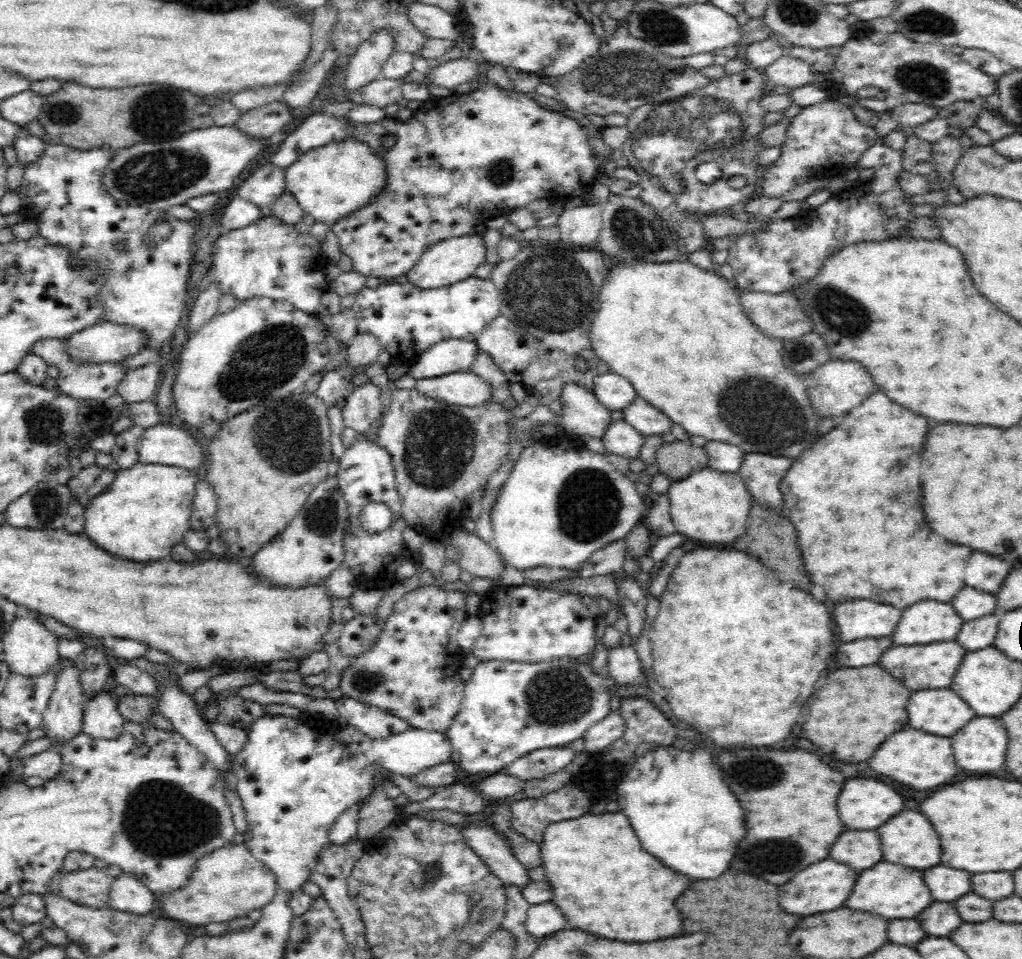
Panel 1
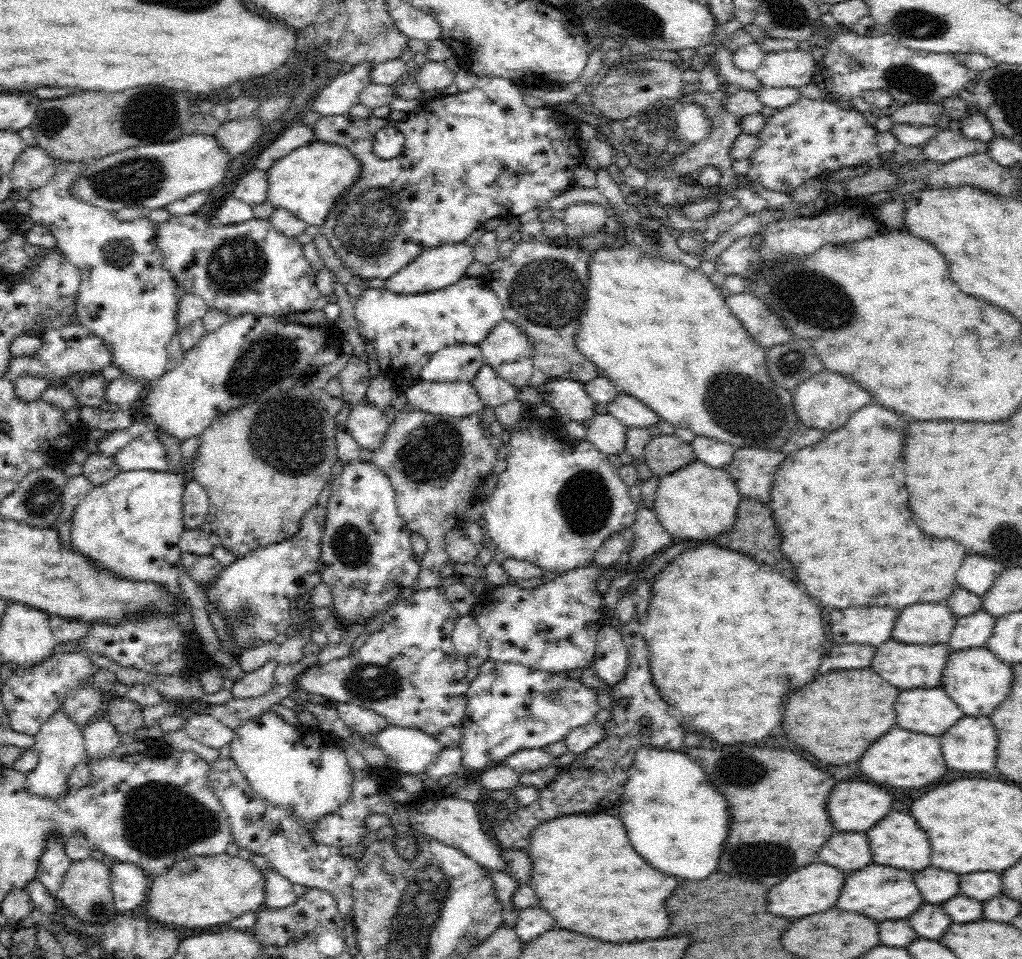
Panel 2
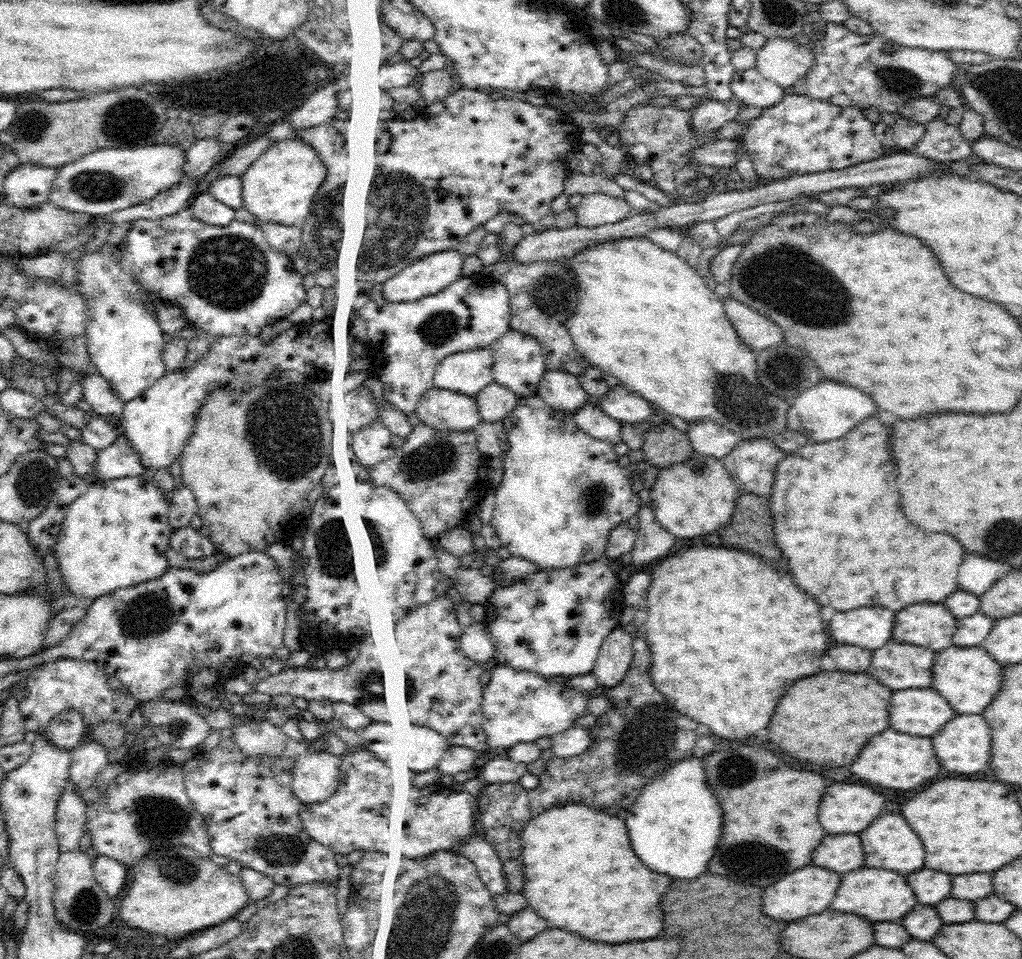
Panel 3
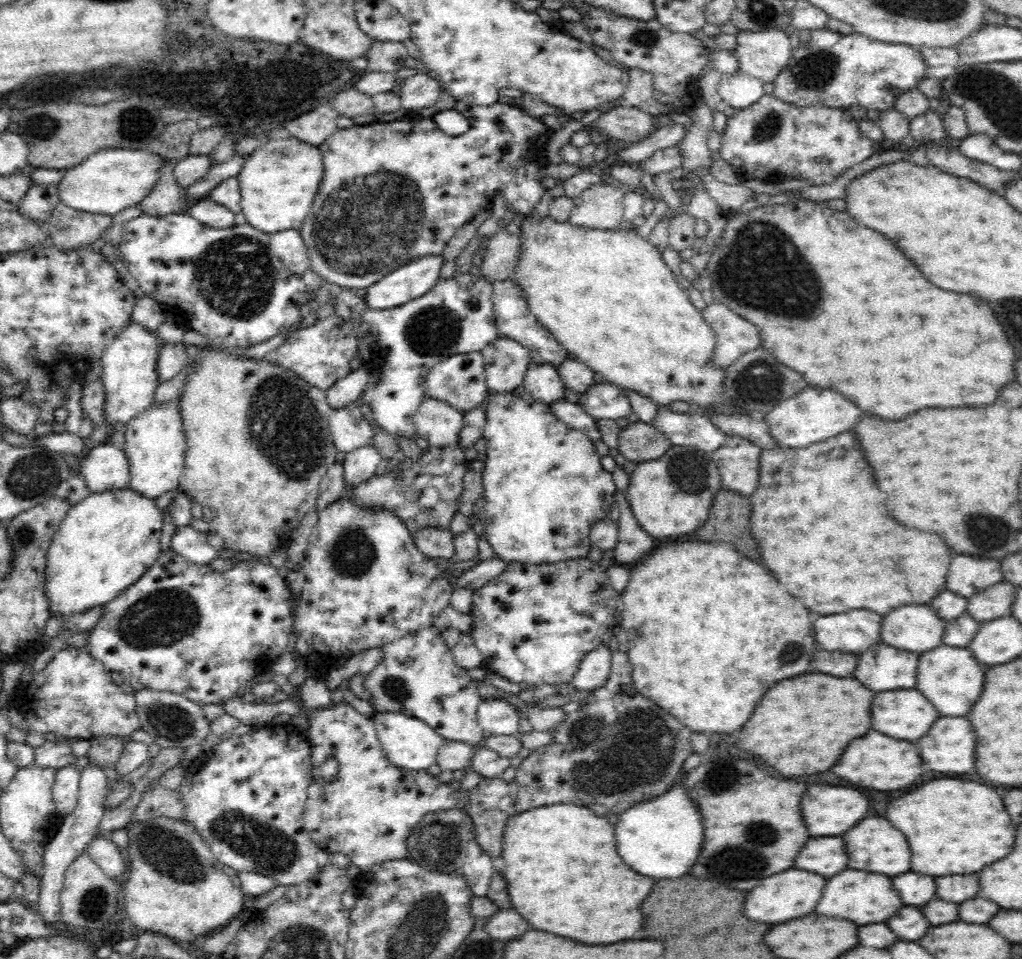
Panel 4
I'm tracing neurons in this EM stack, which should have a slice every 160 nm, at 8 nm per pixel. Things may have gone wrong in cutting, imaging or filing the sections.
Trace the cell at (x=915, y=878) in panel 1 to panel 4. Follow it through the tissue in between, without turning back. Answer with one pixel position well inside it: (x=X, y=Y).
(x=865, y=898)

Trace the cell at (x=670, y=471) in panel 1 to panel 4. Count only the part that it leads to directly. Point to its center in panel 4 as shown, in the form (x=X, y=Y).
(x=642, y=442)

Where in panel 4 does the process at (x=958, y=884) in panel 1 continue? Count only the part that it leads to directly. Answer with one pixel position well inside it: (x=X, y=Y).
(x=916, y=890)

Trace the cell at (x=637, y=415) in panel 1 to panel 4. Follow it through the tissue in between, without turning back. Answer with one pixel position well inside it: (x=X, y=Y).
(x=604, y=400)

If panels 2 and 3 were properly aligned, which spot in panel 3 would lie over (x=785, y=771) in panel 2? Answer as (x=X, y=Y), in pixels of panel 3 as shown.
(x=791, y=771)

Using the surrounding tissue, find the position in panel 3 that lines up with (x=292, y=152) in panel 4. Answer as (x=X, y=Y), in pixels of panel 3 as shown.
(x=281, y=153)

